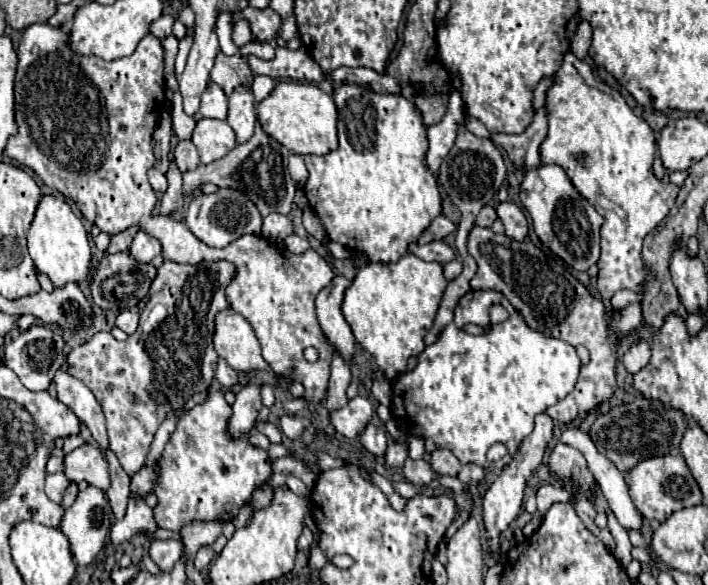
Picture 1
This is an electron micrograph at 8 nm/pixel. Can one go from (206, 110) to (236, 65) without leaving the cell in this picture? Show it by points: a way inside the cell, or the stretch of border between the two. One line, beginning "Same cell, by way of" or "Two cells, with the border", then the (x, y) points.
Two cells, with the border (209, 81), (212, 81), (214, 84), (217, 84), (220, 88), (222, 88), (222, 90), (229, 97)

